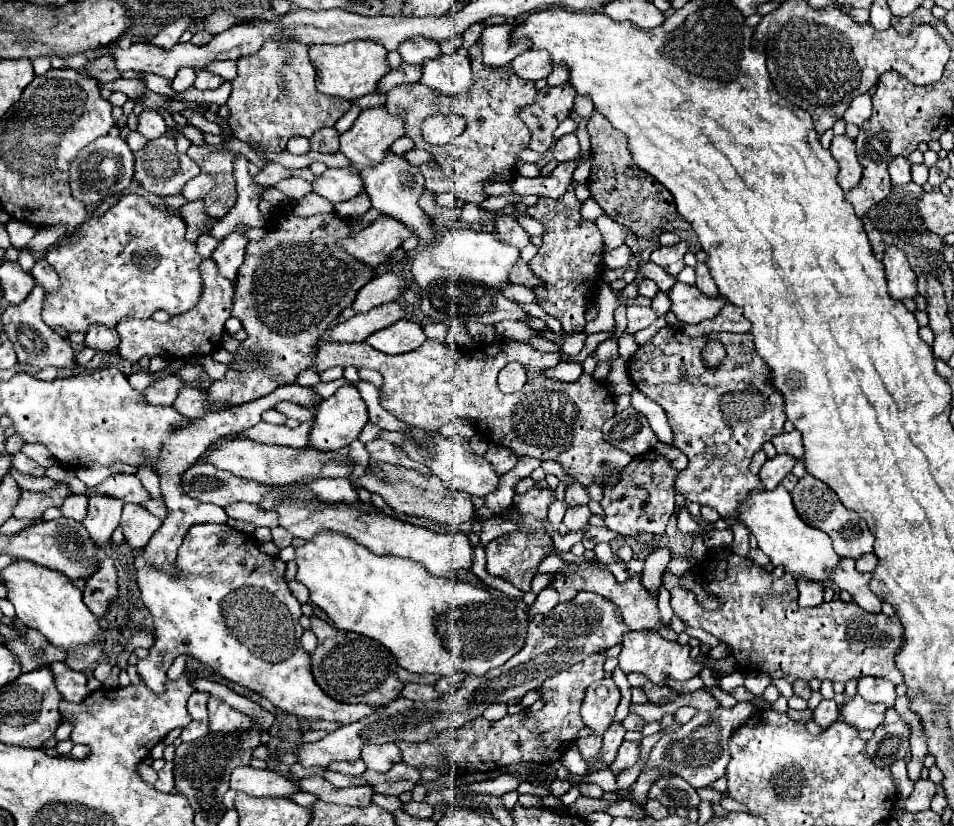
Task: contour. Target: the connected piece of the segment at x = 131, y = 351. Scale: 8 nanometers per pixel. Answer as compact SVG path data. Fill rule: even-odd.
M212 259L202 261L200 275L204 281L204 291L198 305L188 313L170 317L170 321L166 323L156 323L154 319L124 319L116 325L116 331L120 333L120 355L124 359L134 363L142 357L152 358L154 355L162 355L162 357L172 357L176 353L208 355L214 351L214 347L220 347L224 321L230 317L234 283L216 271L216 265Z

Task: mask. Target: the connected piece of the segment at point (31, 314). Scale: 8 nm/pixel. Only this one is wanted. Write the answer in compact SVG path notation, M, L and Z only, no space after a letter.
M36 285L32 289L32 293L28 295L28 299L20 305L12 305L4 311L2 315L2 321L4 321L4 331L8 335L8 341L12 343L16 355L18 355L18 361L20 363L26 363L26 365L34 365L34 367L68 367L68 369L74 369L78 367L76 359L74 359L74 351L70 347L70 341L68 339L62 339L58 333L54 333L40 317L40 311L42 311L42 301L44 301L44 287L42 285Z

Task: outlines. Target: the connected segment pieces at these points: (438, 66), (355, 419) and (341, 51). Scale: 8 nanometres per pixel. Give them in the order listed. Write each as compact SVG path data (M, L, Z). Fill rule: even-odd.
M454 51L452 55L438 55L436 59L428 59L424 61L422 67L424 73L420 81L430 89L436 89L446 95L464 93L474 83L470 71L470 59L460 51Z
M352 383L342 385L336 389L336 393L332 397L328 397L320 403L320 413L318 413L316 423L312 427L312 433L310 433L310 447L320 449L320 451L344 449L354 439L358 439L366 421L368 421L368 409L366 409L356 385L352 385Z
M358 39L342 45L310 45L308 53L316 69L316 89L326 95L342 97L346 101L354 101L362 95L374 93L378 81L388 73L388 51L378 41Z

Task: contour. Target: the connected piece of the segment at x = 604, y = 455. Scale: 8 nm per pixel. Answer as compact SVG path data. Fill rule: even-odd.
M428 339L420 349L402 355L384 355L374 351L366 341L326 341L318 349L314 369L318 373L334 365L376 369L383 377L380 404L400 421L420 429L440 429L456 417L470 419L488 441L512 449L518 457L528 455L540 461L558 461L566 475L582 485L592 485L598 483L602 465L624 469L632 457L604 440L604 421L616 413L614 397L608 393L606 385L590 375L582 375L574 383L546 381L546 377L538 377L538 371L554 367L556 363L558 353L536 351L534 347L516 341L484 345L470 351L454 351L446 343ZM510 361L518 361L526 367L528 383L522 391L504 395L496 385L496 377Z

